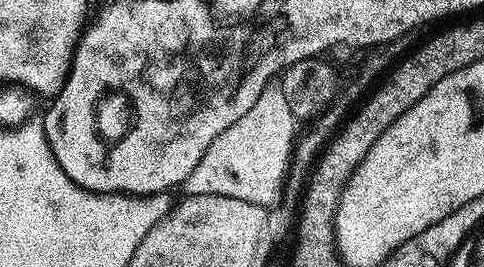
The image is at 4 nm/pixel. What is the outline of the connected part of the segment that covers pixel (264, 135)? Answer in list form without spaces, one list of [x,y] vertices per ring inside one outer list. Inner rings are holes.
[[[280,79],[269,80],[263,88],[263,93],[255,100],[251,109],[243,114],[234,125],[223,130],[213,142],[209,144],[207,152],[203,154],[199,164],[187,175],[179,186],[181,194],[186,196],[202,196],[203,194],[219,194],[220,197],[237,198],[240,201],[251,202],[253,205],[270,207],[269,204],[278,203],[282,197],[284,179],[288,173],[288,166],[292,156],[292,149],[297,136],[297,121],[291,114],[287,98],[283,95]]]

